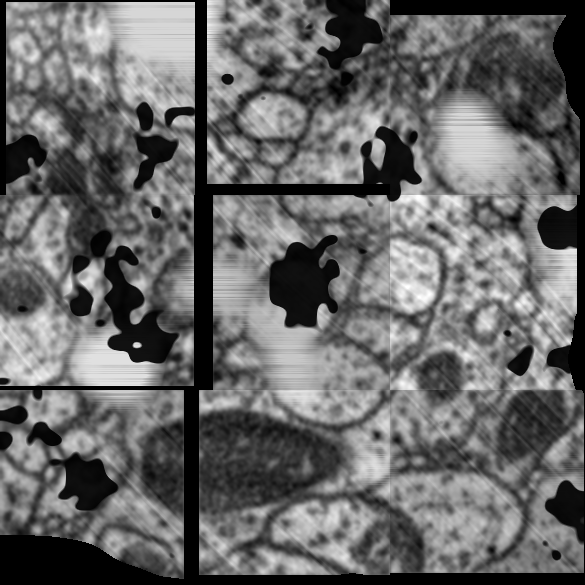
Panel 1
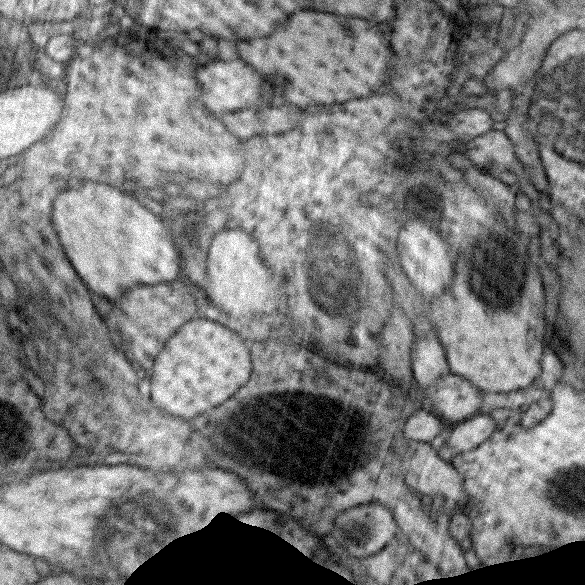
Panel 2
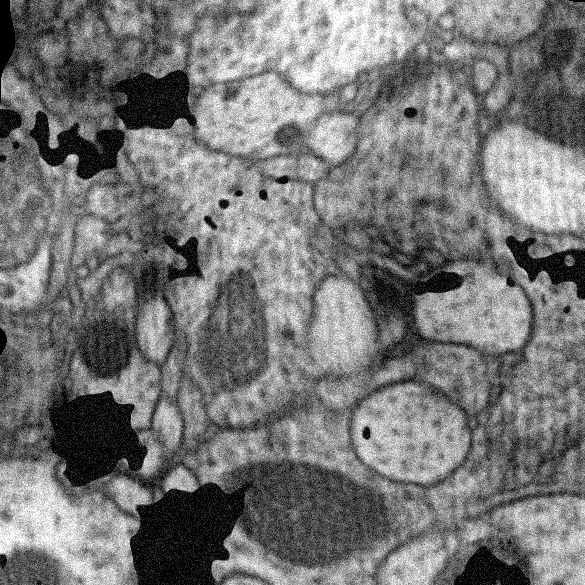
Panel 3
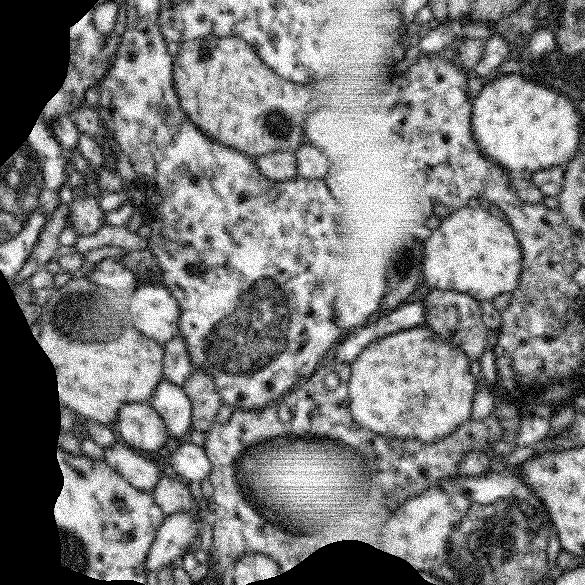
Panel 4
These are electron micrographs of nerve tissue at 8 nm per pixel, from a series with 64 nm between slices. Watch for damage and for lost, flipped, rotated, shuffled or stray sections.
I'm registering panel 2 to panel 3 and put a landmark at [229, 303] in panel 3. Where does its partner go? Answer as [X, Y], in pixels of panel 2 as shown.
[333, 242]

